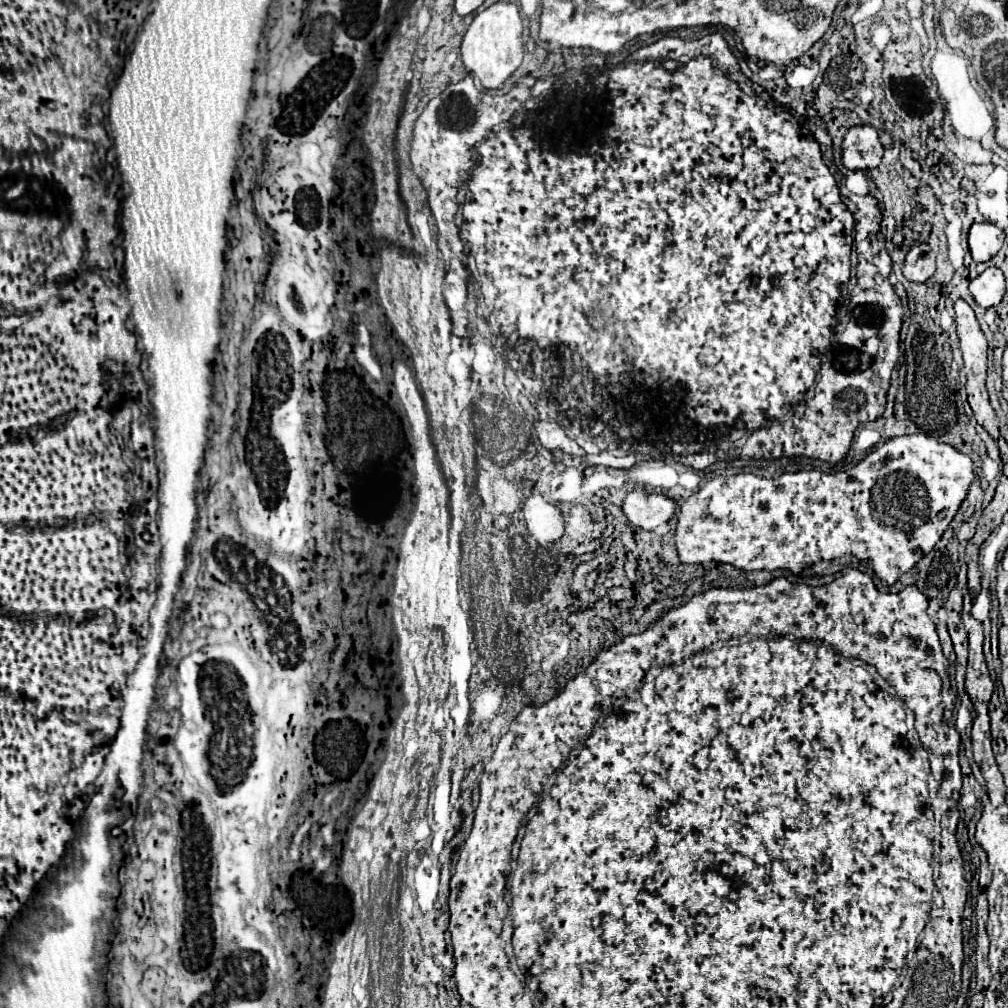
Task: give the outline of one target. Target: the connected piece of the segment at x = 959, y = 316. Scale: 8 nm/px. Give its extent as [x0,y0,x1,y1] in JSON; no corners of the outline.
[954,299,1000,441]

